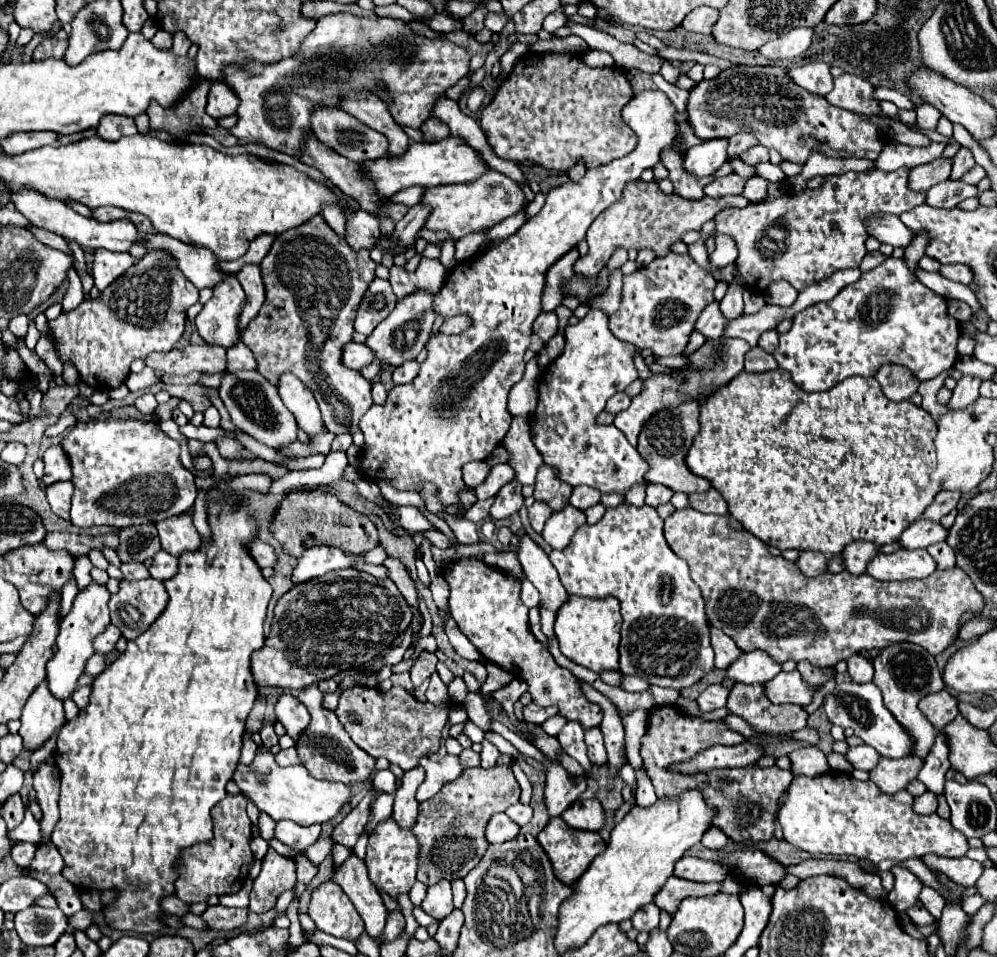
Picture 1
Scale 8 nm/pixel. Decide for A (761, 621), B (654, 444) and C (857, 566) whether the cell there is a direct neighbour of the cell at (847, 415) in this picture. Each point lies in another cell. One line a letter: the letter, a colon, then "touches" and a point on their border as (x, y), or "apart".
A: touches (756, 536)
B: touches (688, 450)
C: touches (859, 540)

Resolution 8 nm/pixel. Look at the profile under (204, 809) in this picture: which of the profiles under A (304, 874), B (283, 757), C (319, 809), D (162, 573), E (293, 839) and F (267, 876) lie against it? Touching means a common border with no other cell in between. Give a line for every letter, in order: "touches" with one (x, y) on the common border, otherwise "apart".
A: apart
B: apart
C: touches (233, 771)
D: touches (175, 573)
E: apart
F: apart

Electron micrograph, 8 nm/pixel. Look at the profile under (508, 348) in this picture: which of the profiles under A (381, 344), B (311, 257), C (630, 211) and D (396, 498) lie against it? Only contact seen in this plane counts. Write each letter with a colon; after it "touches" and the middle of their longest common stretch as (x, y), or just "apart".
A: touches (433, 308)
B: touches (363, 415)
C: touches (609, 205)
D: touches (394, 486)

